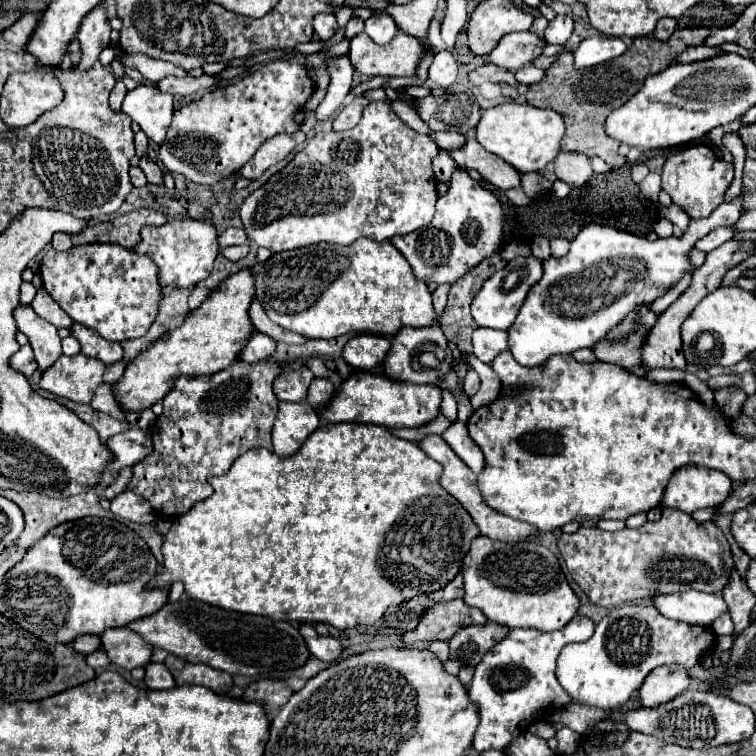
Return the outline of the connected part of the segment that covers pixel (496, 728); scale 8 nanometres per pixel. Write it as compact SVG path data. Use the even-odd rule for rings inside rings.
M577 616L563 630L555 632L513 628L503 642L495 644L477 664L473 682L467 690L469 698L479 702L481 712L481 724L475 732L473 750L503 750L511 742L511 738L517 738L533 722L571 704L573 698L563 690L555 676L557 658L565 644L585 642L593 636L593 630L595 624L589 618Z

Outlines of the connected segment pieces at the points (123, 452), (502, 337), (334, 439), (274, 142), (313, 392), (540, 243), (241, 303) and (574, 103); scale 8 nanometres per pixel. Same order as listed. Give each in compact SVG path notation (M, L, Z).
M133 426L121 434L111 436L107 442L109 450L115 454L115 462L111 464L111 476L105 476L101 486L109 486L113 482L113 476L123 468L123 466L133 466L141 462L145 456L153 452L153 440L151 434Z
M477 328L473 330L473 354L489 364L499 352L507 350L507 332Z
M323 424L307 442L303 444L303 450L299 454L281 458L275 452L269 452L265 448L255 448L251 452L241 454L227 474L223 476L211 476L209 484L213 486L213 496L197 502L187 514L173 520L171 530L165 536L163 542L163 572L151 580L149 588L169 588L171 582L183 580L185 592L195 598L203 600L211 606L243 612L243 614L259 614L269 616L275 620L287 620L287 622L325 622L335 628L355 628L357 624L373 626L383 612L393 606L401 604L405 600L411 600L417 594L427 594L443 588L455 574L461 570L465 556L469 554L473 538L477 538L481 532L469 512L439 484L443 466L429 458L417 442L409 442L403 438L397 438L391 434L389 428L383 426L363 426L363 424Z
M295 132L295 134L279 134L275 138L271 138L271 142L265 142L257 154L251 158L251 162L247 162L247 166L241 168L241 176L247 180L257 180L267 168L279 164L281 160L285 160L293 150L301 148L305 142L305 134L303 132Z
M313 378L311 386L309 386L309 394L307 394L307 402L313 408L319 408L323 404L327 404L327 400L333 396L335 386L329 378Z
M537 236L530 243L532 255L538 259L546 260L551 256L550 242L545 236Z
M245 266L237 274L231 274L227 282L221 282L219 288L199 308L185 316L181 326L163 334L163 338L155 340L125 368L123 378L115 382L117 402L127 410L139 412L163 400L179 376L213 374L233 364L243 350L243 342L247 342L257 332L249 318L249 306L253 298L255 278L251 266Z
M685 28L677 30L671 34L669 40L661 42L649 36L635 38L633 44L625 54L621 54L615 60L609 60L605 64L593 66L593 68L575 68L573 64L573 54L563 52L557 56L557 60L545 70L545 76L531 84L525 92L525 100L537 108L551 108L563 114L565 118L565 138L563 138L563 152L575 152L575 154L585 154L589 158L599 156L607 162L611 170L623 168L627 164L627 158L619 154L619 140L611 140L605 132L605 118L611 110L623 106L641 86L643 80L653 74L665 70L679 52L683 52L689 46L701 44L709 36L709 28Z

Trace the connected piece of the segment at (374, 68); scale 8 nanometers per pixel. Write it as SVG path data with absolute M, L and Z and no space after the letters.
M361 32L351 40L351 48L349 48L349 60L353 68L369 78L373 76L415 76L417 66L425 54L433 54L433 46L423 44L419 38L405 34L405 32L397 32L397 36L385 46L375 44L365 32Z

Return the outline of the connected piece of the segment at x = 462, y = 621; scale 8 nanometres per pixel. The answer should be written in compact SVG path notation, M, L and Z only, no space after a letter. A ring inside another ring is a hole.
M463 600L455 602L441 602L439 608L429 610L417 630L405 632L405 644L413 644L417 640L451 640L461 628L471 624L483 624L487 618L479 608L467 606Z

